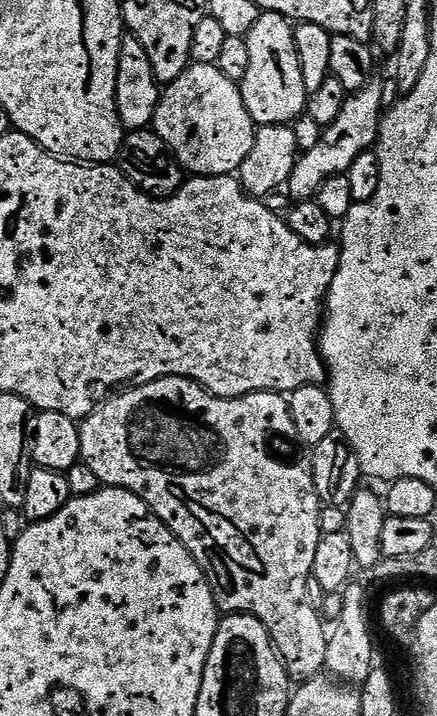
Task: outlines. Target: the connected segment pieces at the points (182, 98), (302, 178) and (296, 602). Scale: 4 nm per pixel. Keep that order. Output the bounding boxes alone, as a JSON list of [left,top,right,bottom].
[[151,63,258,176],[286,82,386,202],[80,376,329,681]]

